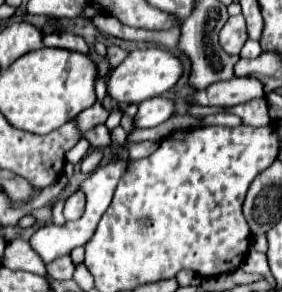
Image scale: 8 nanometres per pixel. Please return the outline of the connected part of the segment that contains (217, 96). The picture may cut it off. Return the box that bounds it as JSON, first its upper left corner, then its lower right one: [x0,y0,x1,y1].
[192,78,264,106]

